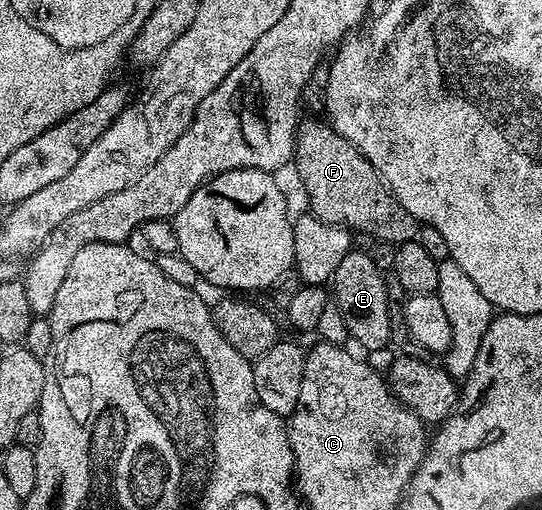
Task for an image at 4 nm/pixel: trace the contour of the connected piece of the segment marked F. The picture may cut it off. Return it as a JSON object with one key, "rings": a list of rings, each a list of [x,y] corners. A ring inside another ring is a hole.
{"rings":[[[309,117],[313,119],[302,118],[297,124],[297,141],[295,144],[295,164],[297,163],[297,175],[301,178],[301,183],[305,186],[305,195],[309,198],[308,210],[317,219],[322,219],[328,223],[339,223],[342,227],[348,229],[350,232],[358,233],[362,231],[365,235],[370,235],[370,240],[380,241],[383,243],[391,243],[394,245],[400,245],[402,243],[412,243],[416,240],[417,232],[419,230],[419,224],[415,217],[411,217],[411,213],[407,213],[407,209],[403,209],[403,205],[399,205],[399,201],[395,196],[389,193],[389,188],[385,186],[382,178],[378,175],[377,170],[371,166],[359,153],[359,149],[355,149],[355,145],[351,145],[348,141],[339,134],[334,127],[329,126],[328,122],[319,120],[317,117]]]}

